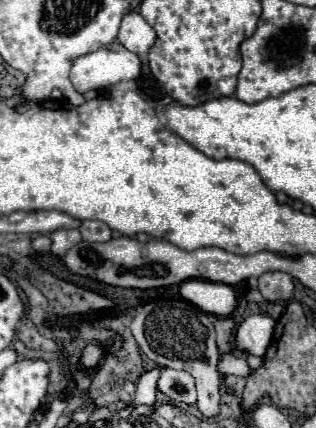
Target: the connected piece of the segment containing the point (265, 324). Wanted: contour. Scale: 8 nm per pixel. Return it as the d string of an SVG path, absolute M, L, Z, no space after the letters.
M250 314L236 328L234 340L240 352L262 358L274 332L274 318L268 314Z

